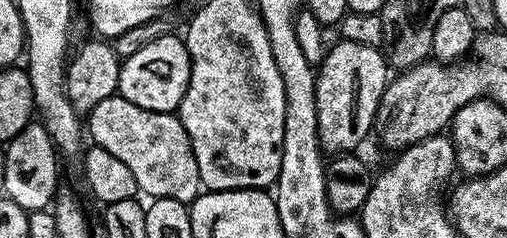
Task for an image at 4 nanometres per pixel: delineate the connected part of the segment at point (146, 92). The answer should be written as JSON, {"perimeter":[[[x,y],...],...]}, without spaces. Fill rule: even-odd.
{"perimeter":[[[171,35],[155,37],[150,43],[134,51],[134,55],[123,58],[120,66],[119,96],[150,111],[176,113],[190,83],[191,66],[187,44],[181,38],[179,41]]]}

